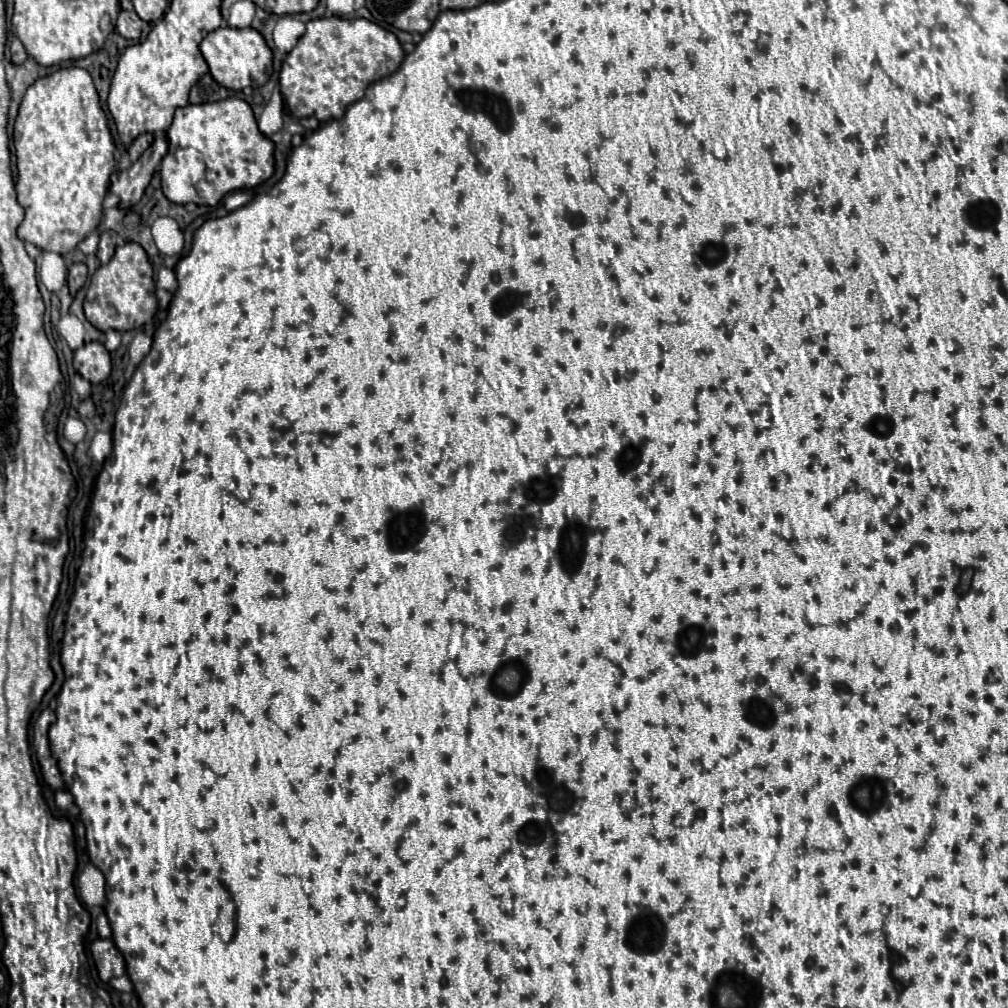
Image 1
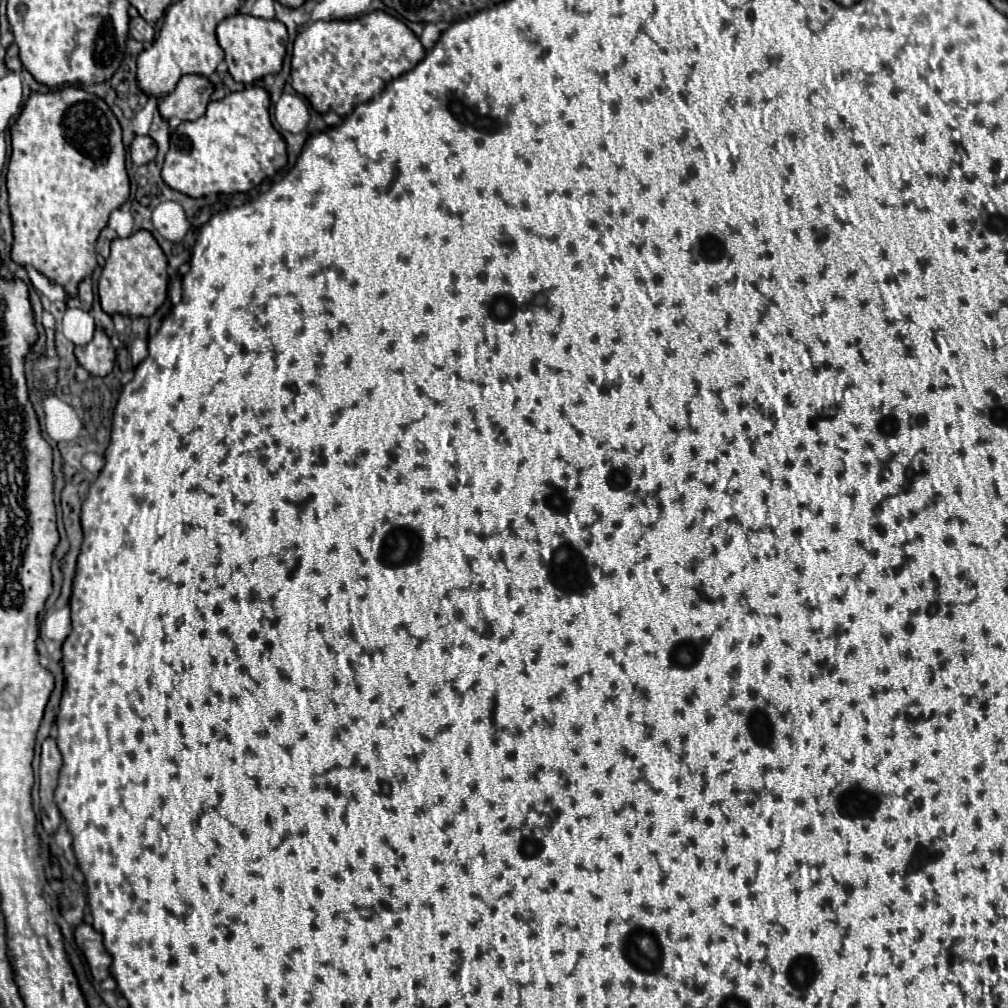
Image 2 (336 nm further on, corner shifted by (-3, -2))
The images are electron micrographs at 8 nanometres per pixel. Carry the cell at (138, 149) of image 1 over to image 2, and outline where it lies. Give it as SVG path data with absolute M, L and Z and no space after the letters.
M136 135L130 143L130 157L134 165L146 165L156 157L156 143L152 137L148 135Z

